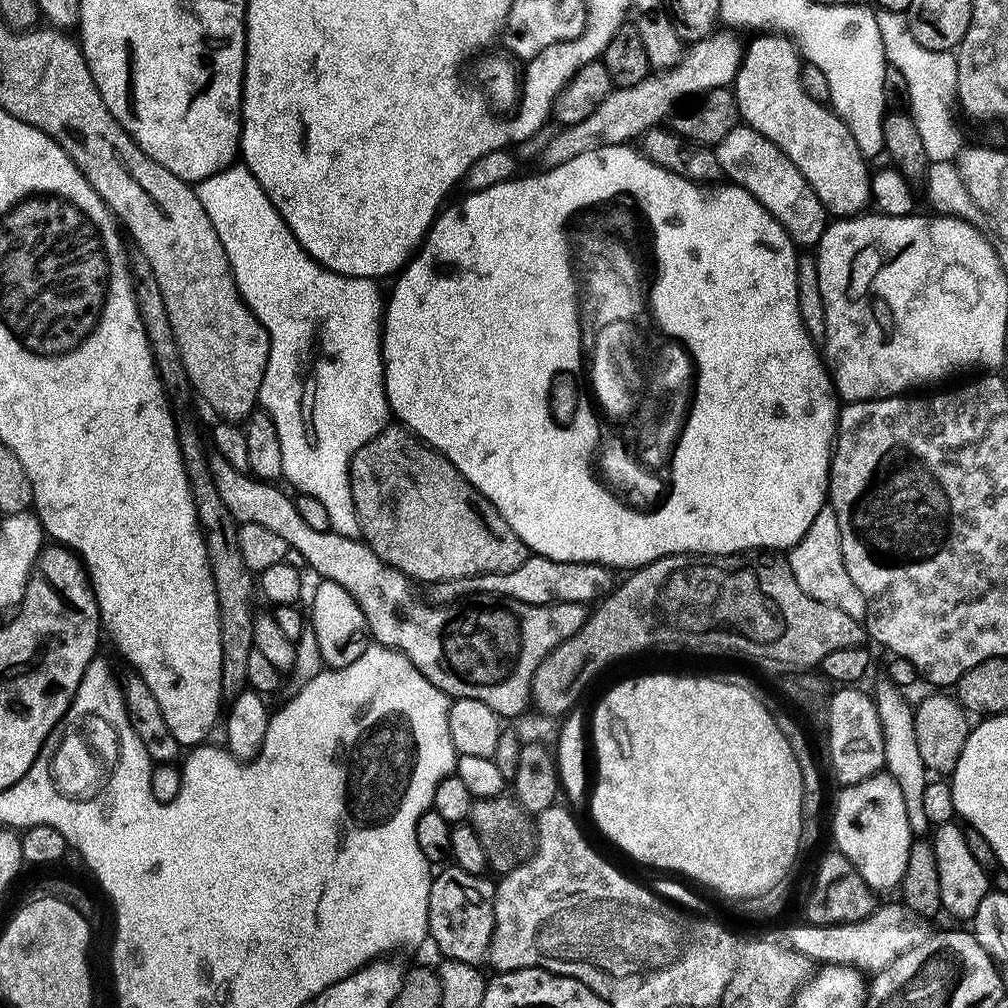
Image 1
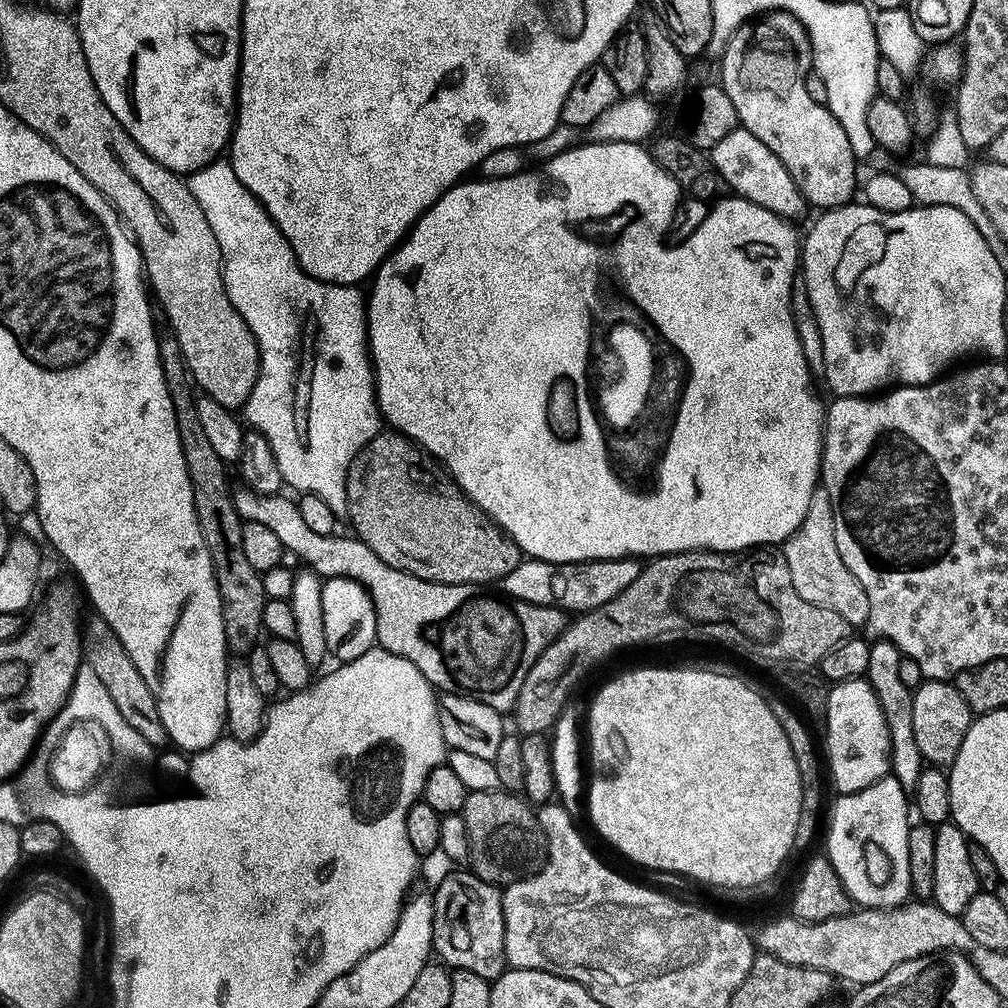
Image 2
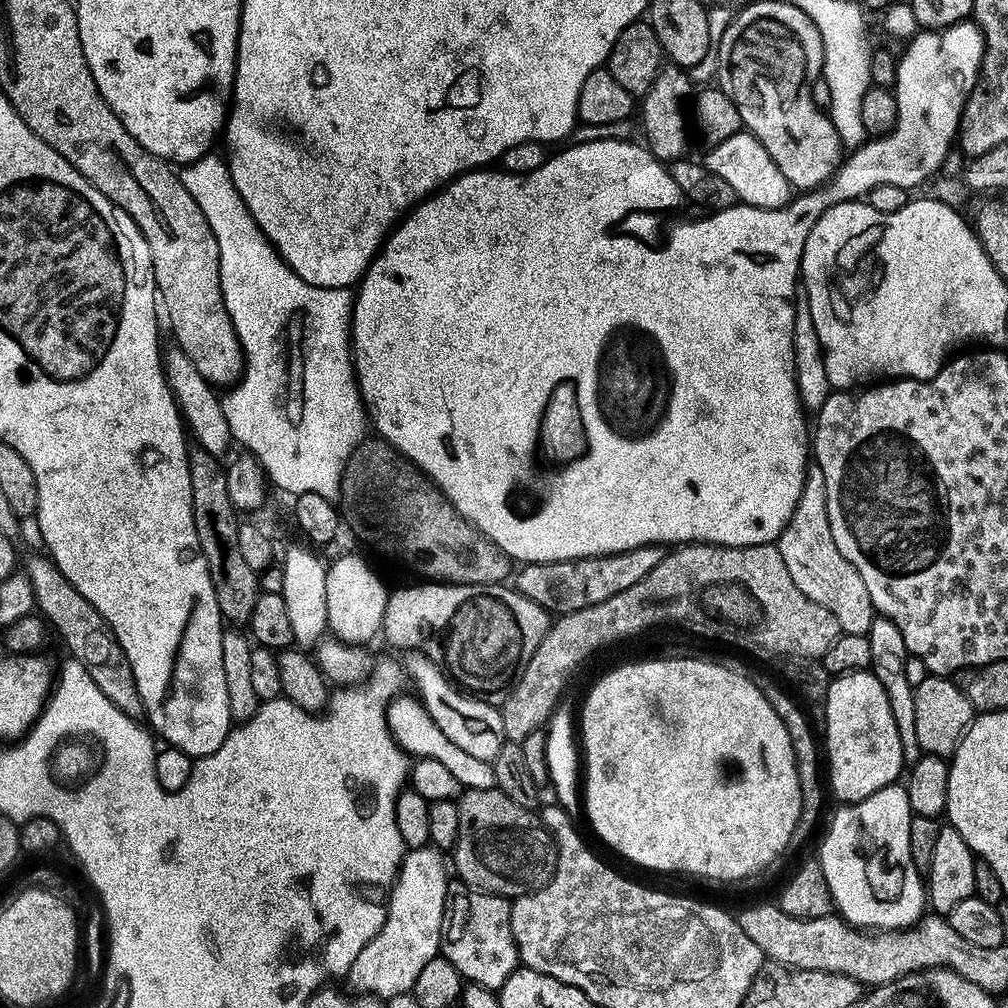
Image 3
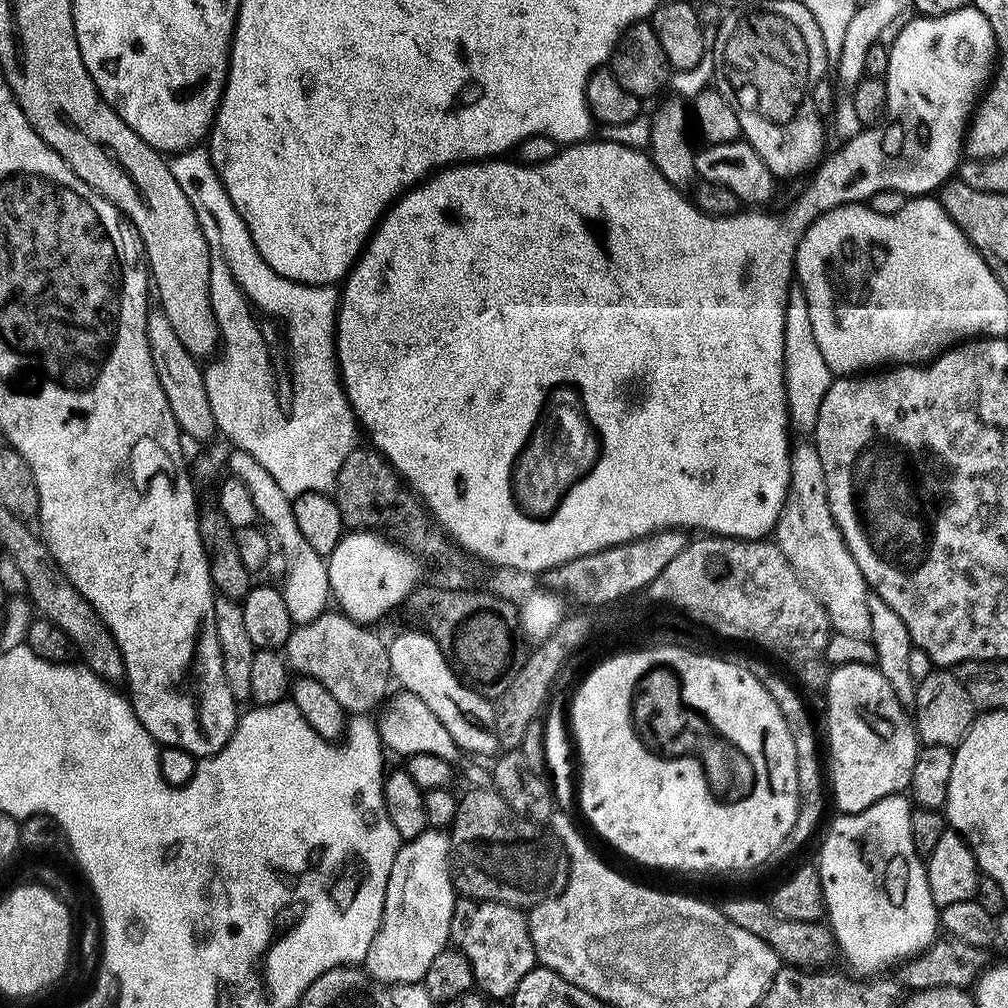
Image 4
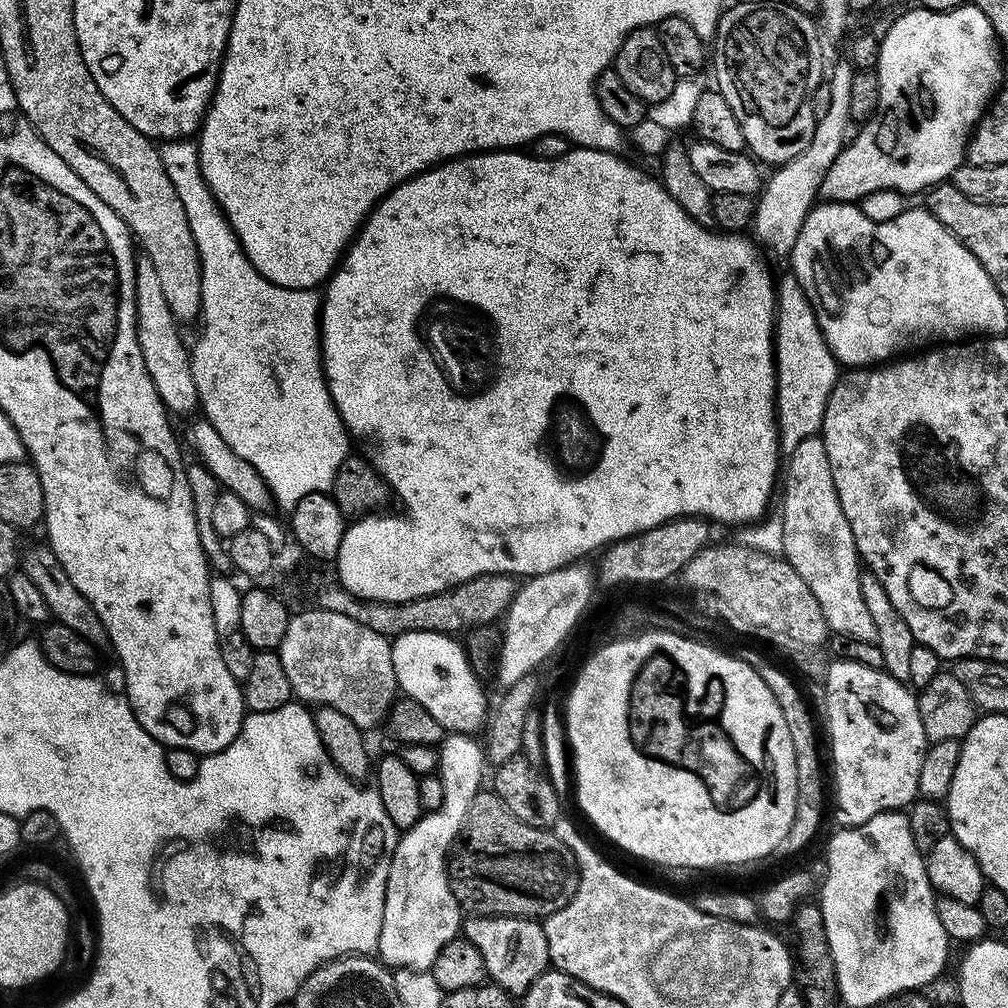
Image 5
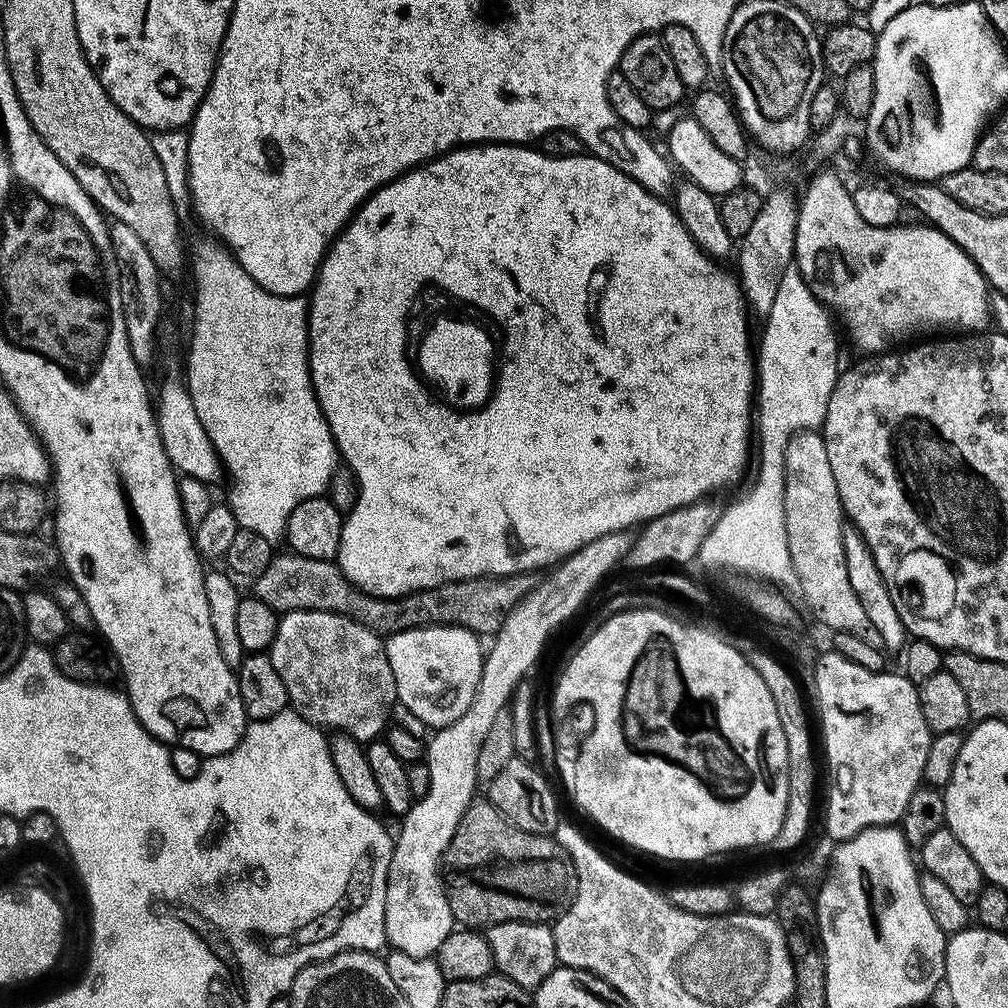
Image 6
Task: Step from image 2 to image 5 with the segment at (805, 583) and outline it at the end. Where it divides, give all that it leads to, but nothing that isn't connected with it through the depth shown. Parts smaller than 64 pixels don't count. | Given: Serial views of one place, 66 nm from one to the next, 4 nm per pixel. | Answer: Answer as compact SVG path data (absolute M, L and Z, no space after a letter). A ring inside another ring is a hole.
M817 434L798 442L787 453L782 468L784 505L778 512L782 522L782 556L810 586L810 594L818 598L829 633L846 634L858 642L876 643L878 629L862 602L862 561L856 555L854 534L834 490L834 476L830 474L830 458L826 458L824 437Z

